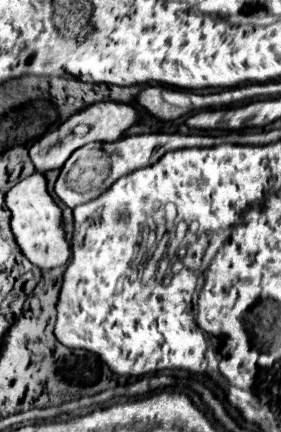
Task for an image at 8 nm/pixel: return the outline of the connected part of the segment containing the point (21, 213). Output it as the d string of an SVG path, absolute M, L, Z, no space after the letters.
M40 172L20 180L6 194L6 208L10 210L10 228L16 236L16 242L22 254L36 264L40 270L50 270L64 266L70 258L70 244L64 240L62 232L62 212L54 204L52 196L46 190L46 178Z

